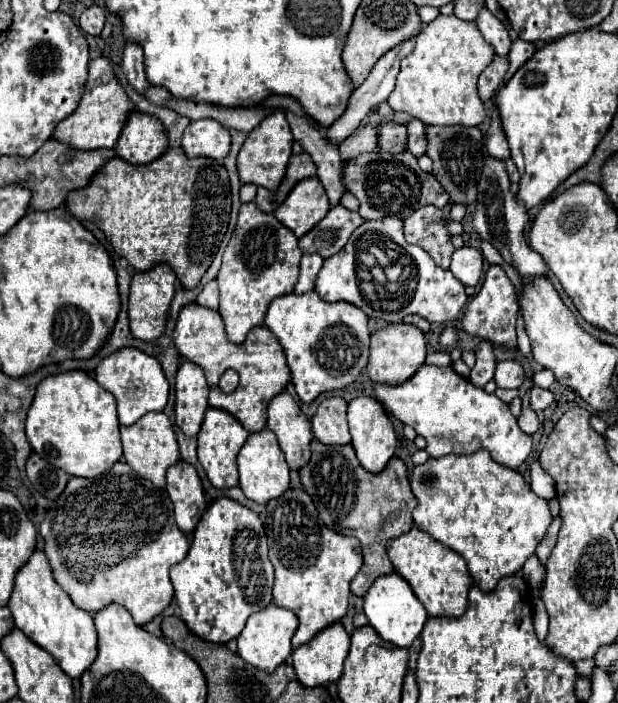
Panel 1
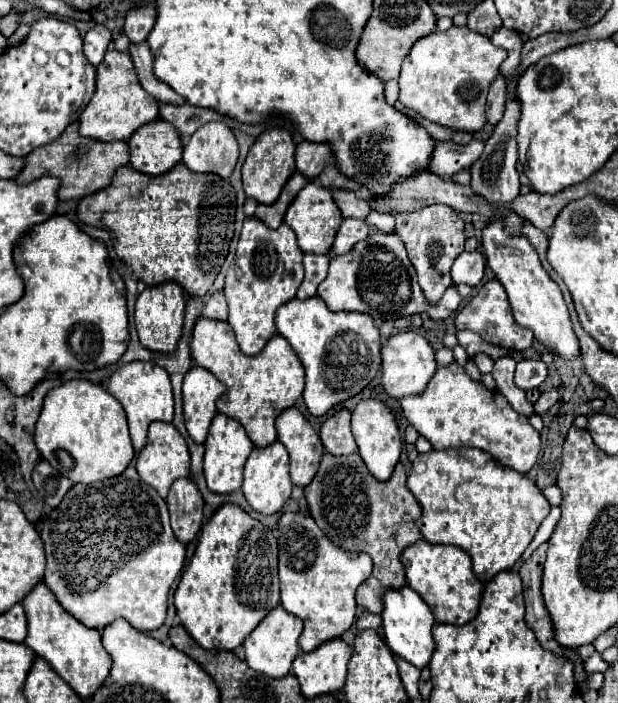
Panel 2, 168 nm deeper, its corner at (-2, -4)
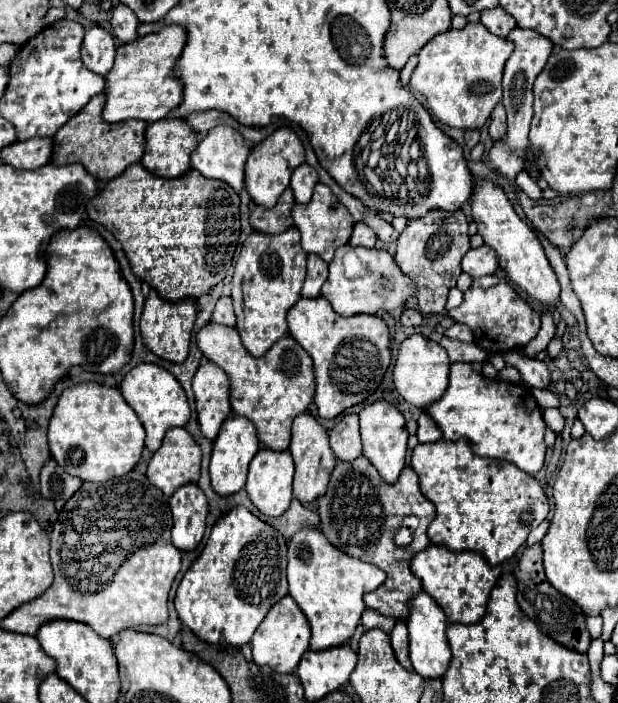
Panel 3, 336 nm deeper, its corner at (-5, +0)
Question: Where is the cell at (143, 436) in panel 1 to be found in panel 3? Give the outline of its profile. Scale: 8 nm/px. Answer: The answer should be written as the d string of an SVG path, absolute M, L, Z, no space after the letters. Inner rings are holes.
M182 427L168 429L160 449L148 463L148 479L170 497L180 485L196 483L200 477L202 451Z

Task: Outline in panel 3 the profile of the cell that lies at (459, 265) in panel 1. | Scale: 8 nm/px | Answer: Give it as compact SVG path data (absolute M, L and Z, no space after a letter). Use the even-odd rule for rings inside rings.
M482 245L478 249L470 249L462 259L462 271L468 273L472 279L492 275L496 269L498 269L496 253L488 245Z

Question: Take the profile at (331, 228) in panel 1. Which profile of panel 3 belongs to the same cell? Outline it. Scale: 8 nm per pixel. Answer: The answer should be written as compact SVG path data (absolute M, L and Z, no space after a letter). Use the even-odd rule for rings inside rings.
M356 223L350 245L362 245L362 247L374 247L376 245L376 233L366 223Z

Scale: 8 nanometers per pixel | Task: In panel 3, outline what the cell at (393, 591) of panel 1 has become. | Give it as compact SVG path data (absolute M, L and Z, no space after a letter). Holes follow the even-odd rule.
M424 591L414 595L408 601L408 619L404 621L408 627L408 637L410 637L410 661L414 665L414 671L422 675L424 679L428 677L442 677L444 671L448 669L450 661L450 645L446 639L446 615L438 607L438 603Z

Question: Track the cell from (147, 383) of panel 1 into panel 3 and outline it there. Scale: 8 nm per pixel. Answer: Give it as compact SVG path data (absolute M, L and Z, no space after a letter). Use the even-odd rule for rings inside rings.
M138 363L134 369L130 369L120 383L120 391L126 403L130 403L130 407L136 411L140 423L144 425L146 449L150 449L152 453L160 447L166 429L184 427L190 419L190 405L184 389L180 387L180 383L176 383L176 377L170 371L156 363Z

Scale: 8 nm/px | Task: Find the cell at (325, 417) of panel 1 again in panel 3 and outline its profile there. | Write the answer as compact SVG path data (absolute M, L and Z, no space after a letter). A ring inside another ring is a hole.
M348 413L330 431L330 447L340 461L352 461L362 455L362 443L358 433L358 415Z

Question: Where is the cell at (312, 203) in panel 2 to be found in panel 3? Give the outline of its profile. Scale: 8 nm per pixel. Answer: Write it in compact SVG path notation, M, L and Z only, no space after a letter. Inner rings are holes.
M316 183L314 195L308 203L296 203L294 205L292 219L294 219L294 225L298 227L298 231L302 235L302 249L306 253L320 255L326 263L332 261L334 251L340 245L348 243L352 227L354 227L354 219L352 219L352 215L348 215L348 209L344 209L340 205L336 195L332 195L332 191L328 191L328 187L324 183Z

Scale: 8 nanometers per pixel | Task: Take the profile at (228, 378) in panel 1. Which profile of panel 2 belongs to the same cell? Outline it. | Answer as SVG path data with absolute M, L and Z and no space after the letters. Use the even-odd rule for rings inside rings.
M193 365L193 371L185 375L183 381L183 413L185 413L185 425L195 443L203 443L209 431L209 425L213 417L217 415L215 401L219 395L225 393L217 377L203 369Z

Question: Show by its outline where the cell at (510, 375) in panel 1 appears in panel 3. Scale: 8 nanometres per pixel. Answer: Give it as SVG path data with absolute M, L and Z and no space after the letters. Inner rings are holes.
M508 351L508 355L504 353L502 355L506 365L510 367L516 367L520 371L520 377L522 377L522 383L526 383L528 387L548 387L550 385L550 371L548 367L538 361L538 359L528 359L516 351Z

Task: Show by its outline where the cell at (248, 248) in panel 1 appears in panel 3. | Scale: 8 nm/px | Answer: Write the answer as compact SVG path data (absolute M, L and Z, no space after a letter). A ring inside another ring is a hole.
M290 227L280 235L252 231L242 245L236 269L232 275L232 301L236 311L236 329L244 347L262 357L280 337L288 333L286 311L300 299L300 289L306 279L306 253L300 247L300 231Z

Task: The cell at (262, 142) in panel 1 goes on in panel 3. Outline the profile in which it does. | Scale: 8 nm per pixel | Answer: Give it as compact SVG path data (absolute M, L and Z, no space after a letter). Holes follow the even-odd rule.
M280 127L276 129L270 137L266 137L264 141L260 141L246 163L246 175L244 175L244 183L246 183L246 191L250 193L250 197L254 199L256 205L262 205L266 209L272 209L278 201L278 197L282 195L282 191L290 185L290 175L292 171L304 163L304 147L300 143L300 139L296 137L296 133L290 127Z

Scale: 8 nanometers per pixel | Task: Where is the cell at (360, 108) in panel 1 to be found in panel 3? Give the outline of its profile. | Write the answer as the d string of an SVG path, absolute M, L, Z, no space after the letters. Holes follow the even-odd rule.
M302 163L300 167L296 167L294 173L292 173L292 181L290 181L296 203L308 201L312 197L316 183L318 183L318 175L308 163Z

